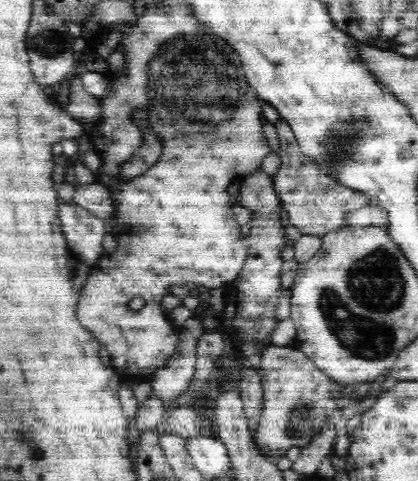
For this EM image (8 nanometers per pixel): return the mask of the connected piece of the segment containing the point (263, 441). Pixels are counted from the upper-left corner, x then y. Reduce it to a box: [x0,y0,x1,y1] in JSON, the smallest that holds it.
[252,344,373,462]

